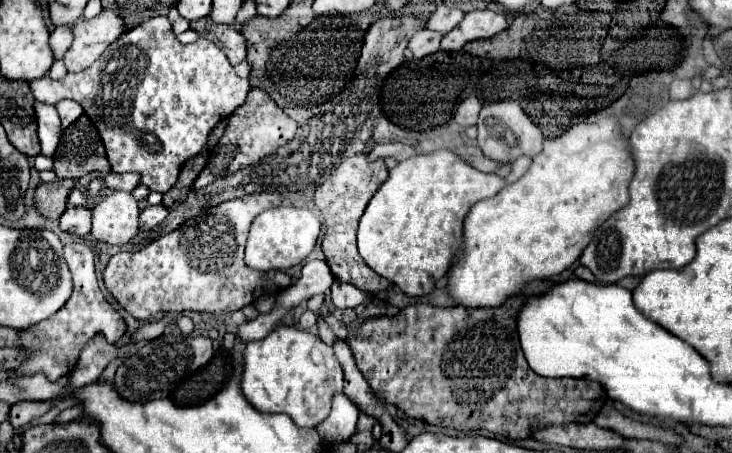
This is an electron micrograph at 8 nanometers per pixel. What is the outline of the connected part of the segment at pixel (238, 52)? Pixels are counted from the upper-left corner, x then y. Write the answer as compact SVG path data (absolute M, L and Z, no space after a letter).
M200 18L190 22L190 28L196 30L200 36L212 40L220 50L224 50L232 66L240 64L246 58L246 40L232 26L214 24L210 18Z

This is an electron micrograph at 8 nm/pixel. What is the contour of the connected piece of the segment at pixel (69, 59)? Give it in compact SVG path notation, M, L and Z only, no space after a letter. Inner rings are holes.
M102 10L100 16L90 22L78 20L72 24L72 30L74 42L62 58L68 72L82 72L92 66L100 54L124 34L122 20L112 10Z

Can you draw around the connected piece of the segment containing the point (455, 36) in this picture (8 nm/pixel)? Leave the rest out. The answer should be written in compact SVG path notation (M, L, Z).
M472 10L462 18L462 22L460 22L460 26L456 26L456 30L448 32L442 38L440 50L458 52L458 50L462 50L462 46L466 42L480 40L480 38L492 38L506 28L508 28L508 20L504 14L498 14L492 10Z

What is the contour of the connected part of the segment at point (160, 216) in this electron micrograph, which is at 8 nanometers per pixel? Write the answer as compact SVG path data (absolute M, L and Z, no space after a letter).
M158 204L158 206L148 206L142 214L140 214L140 230L152 230L154 226L158 226L164 218L168 216L168 210Z

